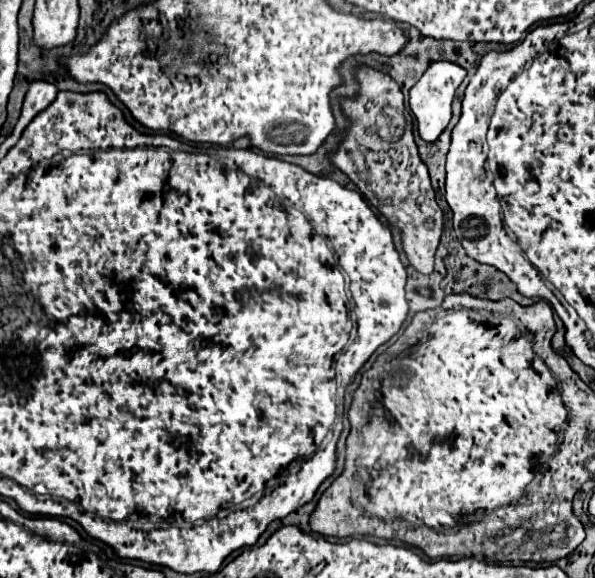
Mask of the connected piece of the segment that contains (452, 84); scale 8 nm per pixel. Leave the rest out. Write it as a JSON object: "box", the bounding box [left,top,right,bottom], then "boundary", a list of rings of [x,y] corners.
{"box":[410,61,466,141],"boundary":[[[434,61],[426,73],[422,75],[422,79],[410,89],[410,109],[416,115],[418,121],[418,131],[420,137],[424,141],[436,141],[440,137],[440,133],[446,129],[450,117],[452,117],[452,101],[454,101],[454,93],[460,87],[460,83],[466,77],[466,69],[460,67],[458,63],[452,61]]]}

